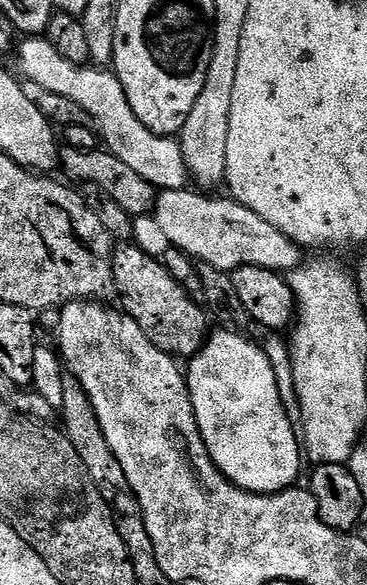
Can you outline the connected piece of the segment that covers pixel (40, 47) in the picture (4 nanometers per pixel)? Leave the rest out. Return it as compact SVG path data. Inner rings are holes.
M48 39L23 41L26 42L23 45L21 42L16 49L17 72L27 82L30 80L32 84L38 85L39 90L62 95L82 107L91 117L108 152L120 159L120 163L128 163L128 167L132 167L136 175L148 179L155 190L187 188L188 172L181 144L169 136L154 133L144 127L140 119L136 119L136 111L132 111L132 103L128 103L128 95L113 72L102 67L68 63L68 59L64 59L64 55L60 55L60 51L56 51L56 47Z

